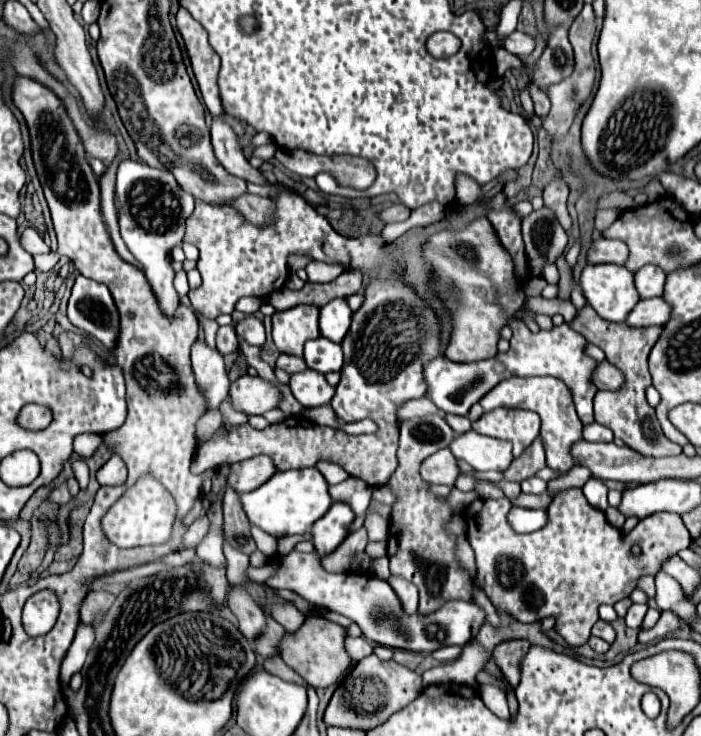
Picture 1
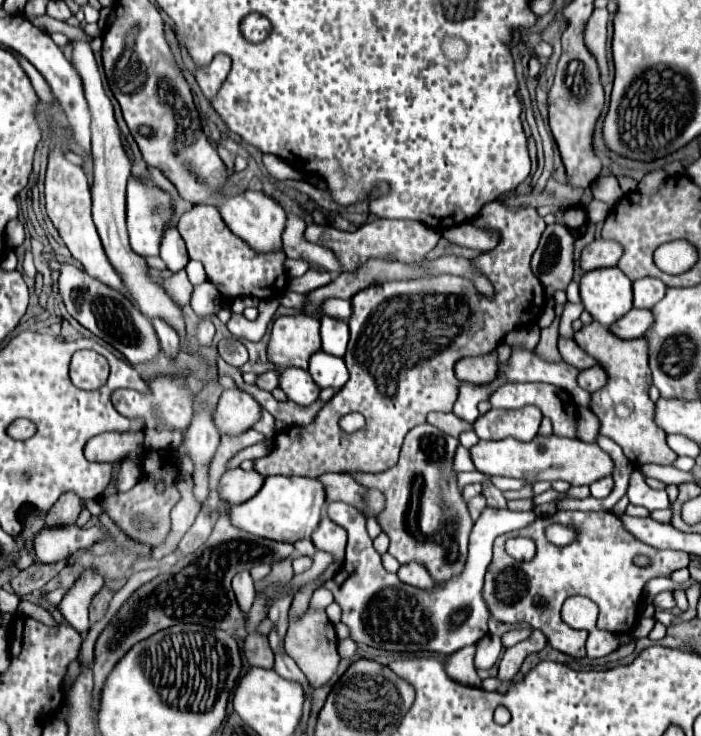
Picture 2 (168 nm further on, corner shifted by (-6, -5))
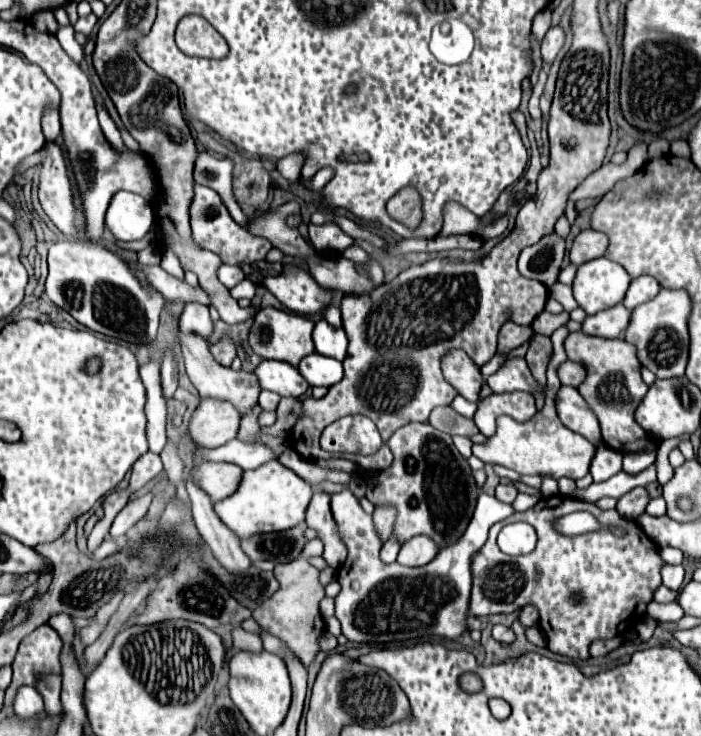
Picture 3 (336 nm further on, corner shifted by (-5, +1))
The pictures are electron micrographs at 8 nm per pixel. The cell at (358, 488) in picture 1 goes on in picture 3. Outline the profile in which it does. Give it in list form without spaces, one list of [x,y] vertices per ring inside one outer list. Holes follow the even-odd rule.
[[[350,491],[332,495],[332,515],[348,550],[346,561],[336,577],[342,589],[334,599],[336,619],[342,625],[342,633],[348,641],[356,643],[392,643],[428,635],[456,639],[466,631],[472,589],[472,557],[484,547],[488,529],[494,523],[512,517],[514,507],[492,495],[480,493],[476,511],[462,541],[450,545],[450,549],[440,549],[436,559],[424,567],[402,567],[398,563],[386,565],[380,561],[378,553],[382,543],[374,531],[372,517],[364,513]]]

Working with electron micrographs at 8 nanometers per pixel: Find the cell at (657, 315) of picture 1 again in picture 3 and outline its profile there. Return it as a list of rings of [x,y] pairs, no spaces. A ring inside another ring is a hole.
[[[622,303],[614,305],[602,313],[596,315],[588,315],[582,323],[582,331],[588,335],[596,335],[596,337],[622,337],[624,329],[630,323],[630,315],[632,311],[626,309]]]

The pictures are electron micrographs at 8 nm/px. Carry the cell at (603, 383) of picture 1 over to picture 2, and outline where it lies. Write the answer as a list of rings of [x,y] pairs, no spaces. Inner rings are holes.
[[[595,365],[595,367],[589,367],[589,369],[579,371],[577,383],[579,383],[579,387],[583,387],[585,391],[593,393],[593,391],[601,389],[601,387],[607,383],[607,375],[605,375],[605,371],[603,371],[599,365]]]

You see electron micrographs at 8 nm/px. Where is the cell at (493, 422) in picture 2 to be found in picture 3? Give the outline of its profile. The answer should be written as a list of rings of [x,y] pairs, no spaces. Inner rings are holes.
[[[502,393],[490,395],[478,403],[474,423],[484,437],[490,437],[496,429],[496,419],[508,415],[516,421],[528,421],[536,415],[534,397],[530,393]]]

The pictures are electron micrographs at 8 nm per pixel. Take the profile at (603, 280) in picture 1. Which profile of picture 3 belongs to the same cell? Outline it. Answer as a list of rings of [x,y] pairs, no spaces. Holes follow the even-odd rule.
[[[598,257],[578,267],[572,289],[578,305],[588,315],[594,315],[598,311],[610,309],[612,305],[622,303],[628,285],[630,275],[622,265],[612,263],[606,257]]]

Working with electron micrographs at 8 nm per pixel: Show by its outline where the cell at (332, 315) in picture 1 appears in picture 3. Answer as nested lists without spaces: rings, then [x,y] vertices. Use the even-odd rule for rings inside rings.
[[[320,319],[314,327],[312,337],[314,337],[316,353],[322,353],[326,357],[336,357],[338,361],[342,361],[346,357],[348,339],[346,339],[346,333],[342,327],[334,327],[326,319]]]

